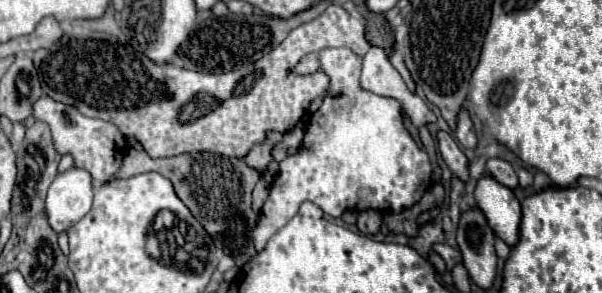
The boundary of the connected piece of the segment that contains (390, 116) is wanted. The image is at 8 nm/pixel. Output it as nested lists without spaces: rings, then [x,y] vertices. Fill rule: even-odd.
[[[324,48],[322,52],[306,54],[294,68],[300,76],[314,74],[324,70],[330,78],[330,86],[326,90],[324,102],[316,114],[312,114],[304,140],[296,154],[286,156],[280,162],[280,172],[272,182],[270,196],[262,206],[258,226],[254,228],[254,248],[258,252],[264,250],[266,242],[292,218],[298,214],[298,208],[304,200],[310,200],[318,208],[322,208],[328,216],[342,216],[346,210],[394,210],[400,212],[416,204],[424,193],[432,187],[432,166],[428,154],[418,148],[412,140],[410,132],[402,120],[402,106],[396,98],[378,96],[360,86],[360,62],[362,58],[350,48]]]

